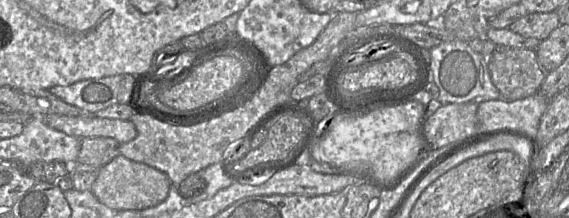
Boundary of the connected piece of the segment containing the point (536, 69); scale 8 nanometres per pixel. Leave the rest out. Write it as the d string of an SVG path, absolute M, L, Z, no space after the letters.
M498 47L487 66L493 84L508 101L536 94L547 74L533 48Z

